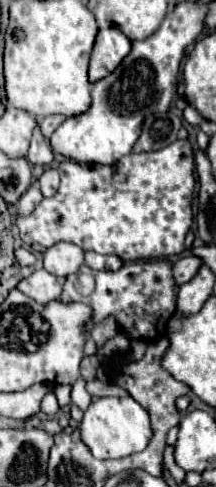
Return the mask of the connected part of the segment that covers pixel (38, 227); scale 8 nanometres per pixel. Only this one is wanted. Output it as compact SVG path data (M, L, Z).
M177 139L173 145L153 153L129 153L113 165L81 165L75 161L63 161L57 171L61 175L57 195L43 199L31 215L17 219L19 235L25 245L41 243L43 247L51 247L59 241L69 241L81 245L85 251L111 253L123 261L165 259L183 253L185 235L193 225L191 195L195 189L195 159L187 139Z

